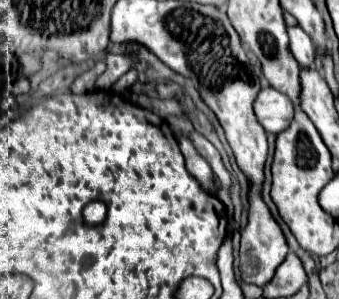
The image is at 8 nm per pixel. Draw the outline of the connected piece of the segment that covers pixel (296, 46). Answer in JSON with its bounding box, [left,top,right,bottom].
[288,27,316,67]

